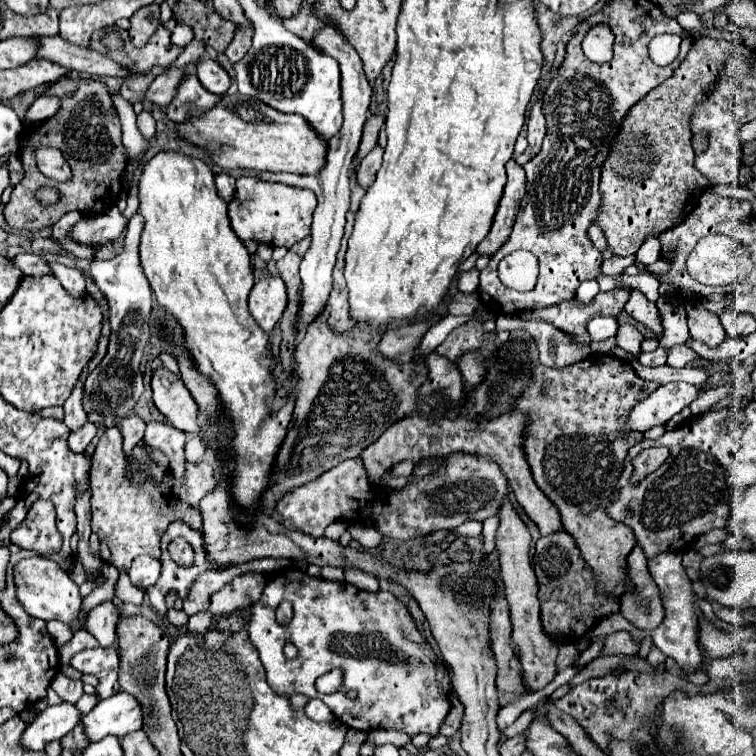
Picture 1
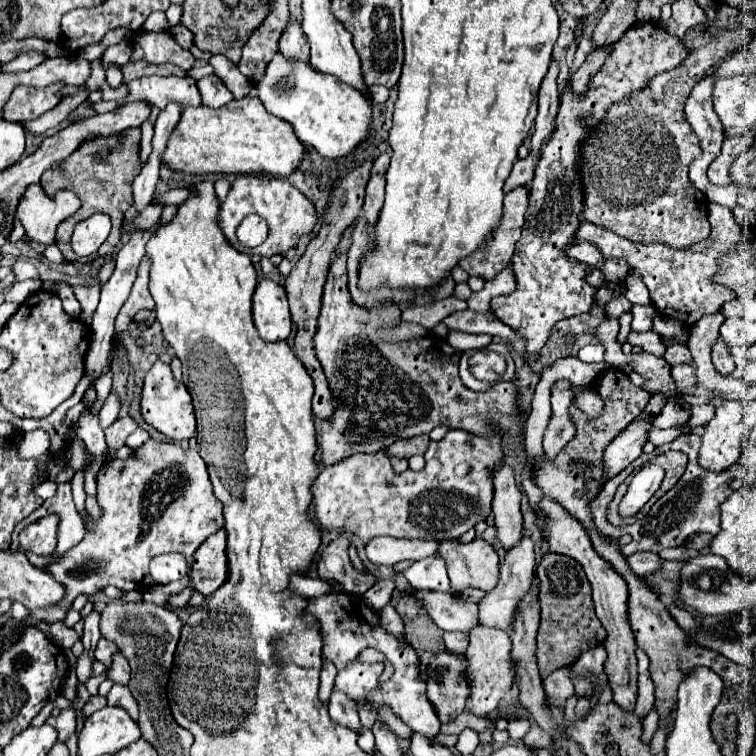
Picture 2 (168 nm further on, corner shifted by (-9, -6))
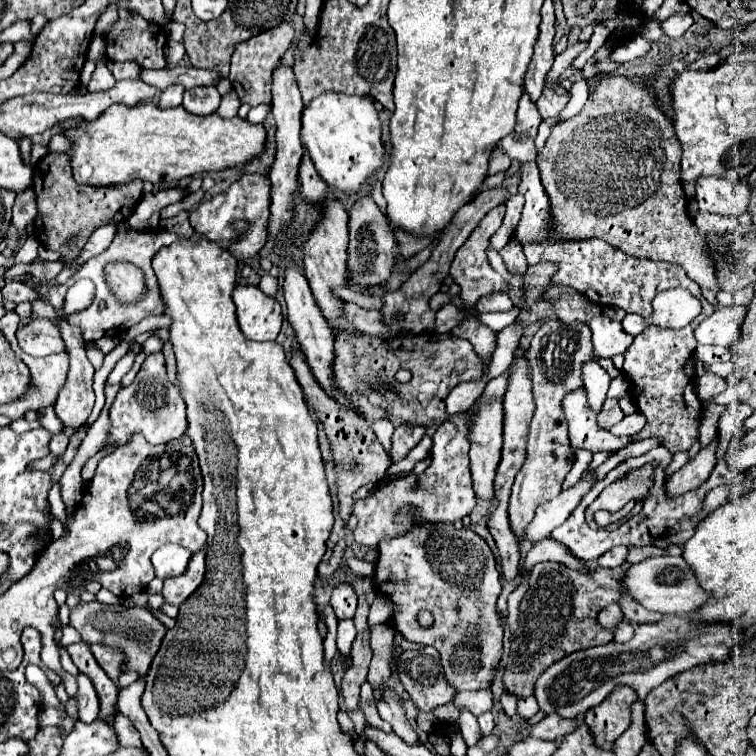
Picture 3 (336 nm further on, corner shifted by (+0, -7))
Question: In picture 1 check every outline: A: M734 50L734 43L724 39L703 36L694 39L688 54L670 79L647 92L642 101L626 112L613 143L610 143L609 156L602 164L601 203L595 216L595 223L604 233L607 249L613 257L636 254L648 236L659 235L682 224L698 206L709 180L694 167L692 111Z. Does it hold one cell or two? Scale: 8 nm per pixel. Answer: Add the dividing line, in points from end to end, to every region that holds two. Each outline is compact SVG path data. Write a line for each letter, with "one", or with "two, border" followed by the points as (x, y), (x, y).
A: one

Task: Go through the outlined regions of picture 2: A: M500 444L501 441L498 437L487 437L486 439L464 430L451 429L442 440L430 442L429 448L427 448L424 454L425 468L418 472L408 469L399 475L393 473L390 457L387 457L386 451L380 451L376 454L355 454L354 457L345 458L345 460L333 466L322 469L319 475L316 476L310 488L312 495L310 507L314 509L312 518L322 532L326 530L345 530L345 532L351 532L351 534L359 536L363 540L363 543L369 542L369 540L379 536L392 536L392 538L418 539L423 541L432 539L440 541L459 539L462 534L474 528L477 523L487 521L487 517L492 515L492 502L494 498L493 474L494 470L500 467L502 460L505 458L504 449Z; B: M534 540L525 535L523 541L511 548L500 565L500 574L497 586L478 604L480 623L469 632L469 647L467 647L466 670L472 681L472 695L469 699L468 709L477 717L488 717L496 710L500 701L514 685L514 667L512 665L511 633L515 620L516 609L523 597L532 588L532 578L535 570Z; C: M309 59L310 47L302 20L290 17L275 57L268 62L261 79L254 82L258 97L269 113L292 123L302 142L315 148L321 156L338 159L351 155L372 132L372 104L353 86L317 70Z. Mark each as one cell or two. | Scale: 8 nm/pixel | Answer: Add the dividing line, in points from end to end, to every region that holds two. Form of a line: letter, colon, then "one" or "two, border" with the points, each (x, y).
A: one
B: two, border (479, 623), (500, 629), (508, 634)
C: two, border (278, 51), (281, 50), (294, 57), (308, 60)

